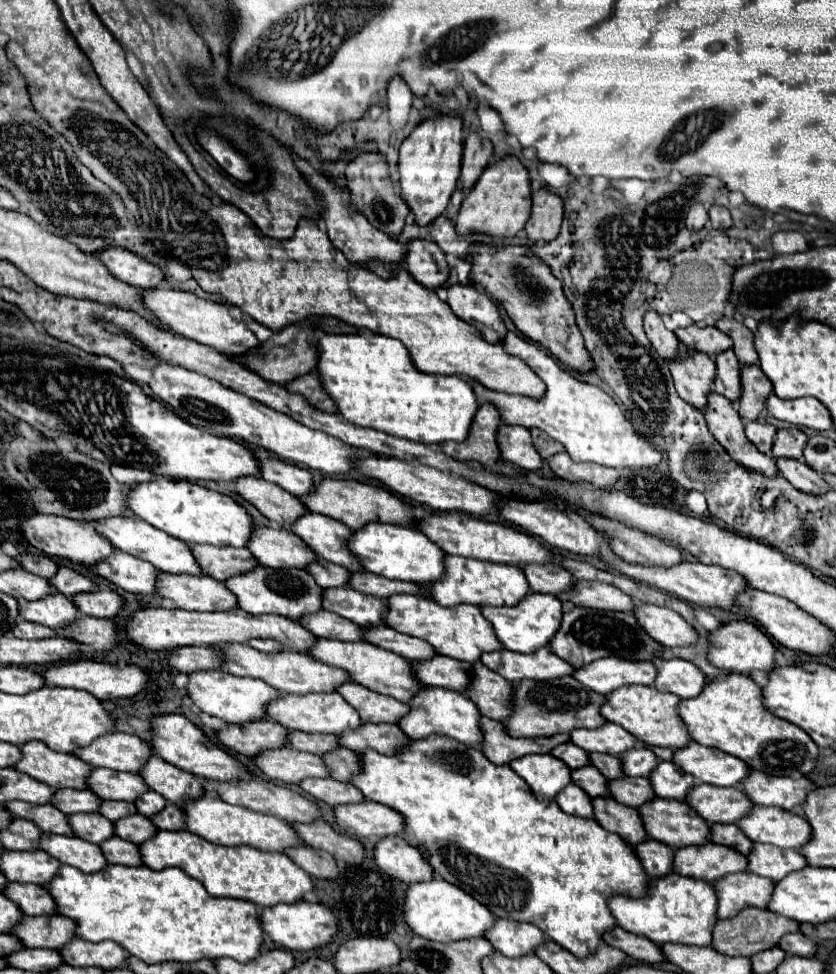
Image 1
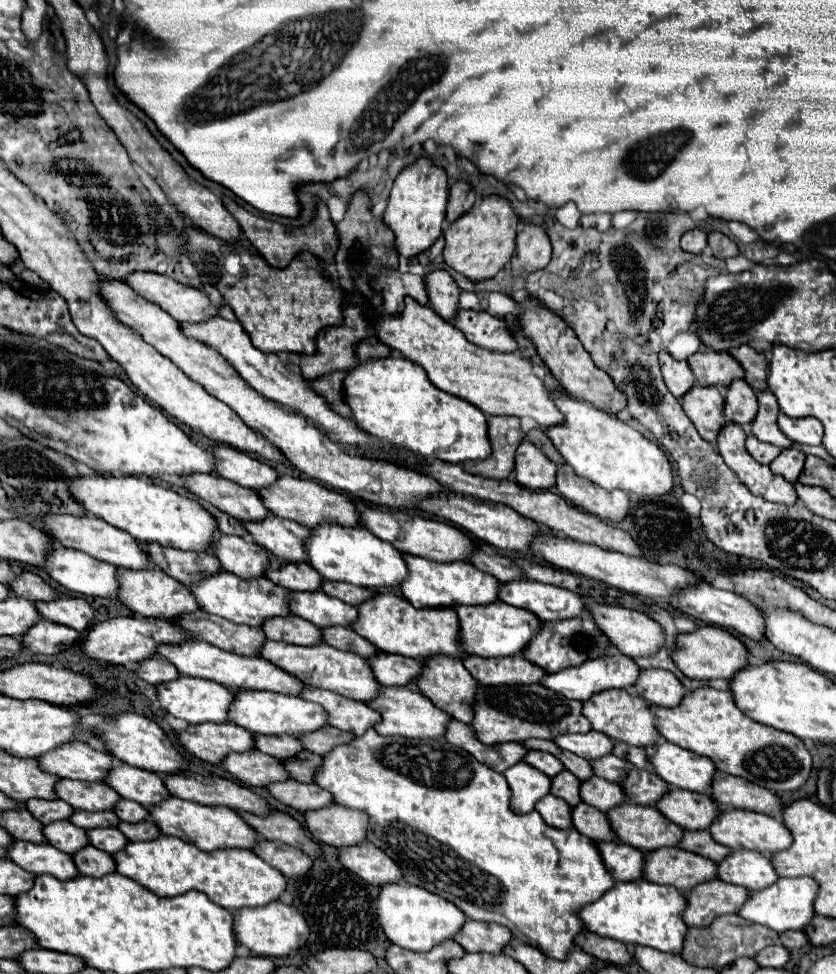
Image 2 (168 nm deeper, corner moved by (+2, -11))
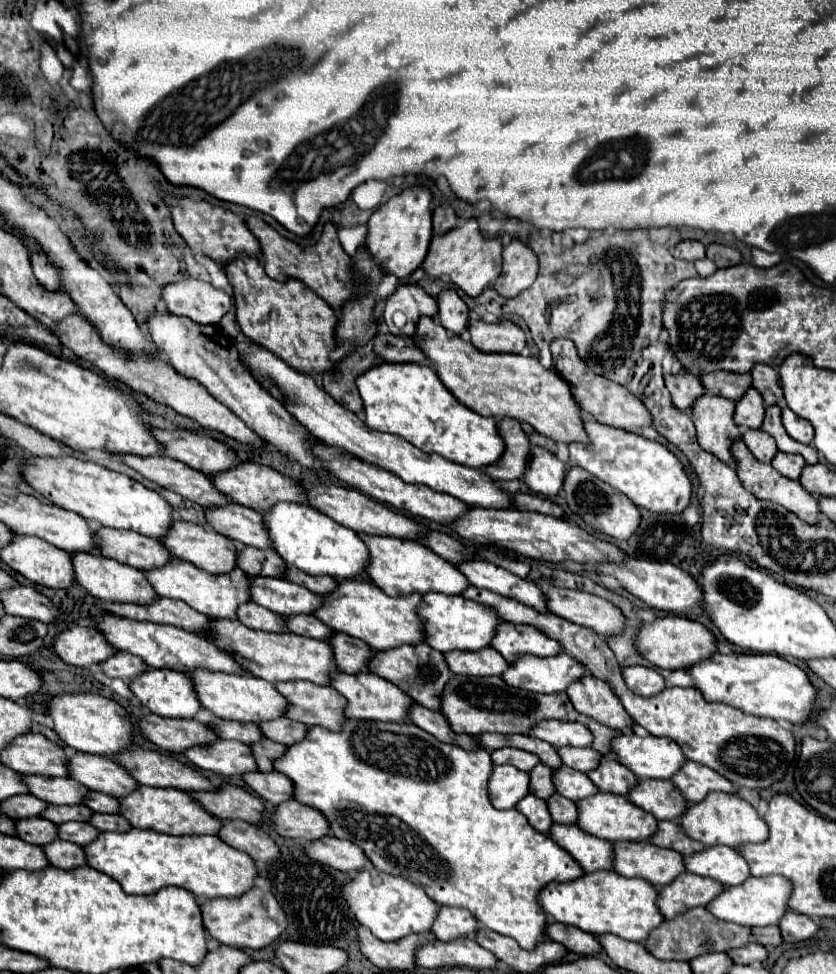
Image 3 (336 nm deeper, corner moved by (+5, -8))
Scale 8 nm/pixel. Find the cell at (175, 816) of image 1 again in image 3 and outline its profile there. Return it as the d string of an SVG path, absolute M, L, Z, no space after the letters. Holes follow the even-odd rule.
M95 813L89 823L95 825L99 831L119 831L119 833L125 833L125 831L133 829L131 823L123 815L101 815L101 813Z

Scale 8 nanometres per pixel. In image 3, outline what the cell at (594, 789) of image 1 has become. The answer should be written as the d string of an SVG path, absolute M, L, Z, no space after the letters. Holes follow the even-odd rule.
M541 763L541 765L537 765L529 775L531 775L529 793L537 795L537 797L541 797L541 799L549 799L551 793L555 793L553 779L551 779L551 775L553 775L551 767L547 767L547 765Z

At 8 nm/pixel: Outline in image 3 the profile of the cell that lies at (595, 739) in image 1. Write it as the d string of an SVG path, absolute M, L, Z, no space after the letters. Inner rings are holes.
M543 721L539 729L531 729L531 737L539 737L555 747L591 747L593 733L583 723Z

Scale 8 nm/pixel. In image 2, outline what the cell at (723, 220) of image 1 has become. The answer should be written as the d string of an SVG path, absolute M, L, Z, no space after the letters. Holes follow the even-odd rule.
M710 232L708 234L708 246L712 248L712 254L716 258L722 258L722 260L728 260L728 258L734 258L740 254L738 246L724 234L720 232Z

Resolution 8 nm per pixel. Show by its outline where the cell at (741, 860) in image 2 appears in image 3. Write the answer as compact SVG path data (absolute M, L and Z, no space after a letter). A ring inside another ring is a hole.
M727 845L707 847L703 853L695 853L685 857L687 871L703 877L711 877L727 887L741 885L751 877L749 863L745 857Z

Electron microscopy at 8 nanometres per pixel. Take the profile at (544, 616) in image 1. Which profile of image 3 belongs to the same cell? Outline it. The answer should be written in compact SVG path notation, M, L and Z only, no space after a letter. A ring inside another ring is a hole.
M429 593L423 597L425 603L419 607L419 615L425 621L427 629L427 645L433 649L447 651L479 651L491 647L497 627L503 623L499 613L491 605L481 605L477 601L465 597L443 597L441 593Z

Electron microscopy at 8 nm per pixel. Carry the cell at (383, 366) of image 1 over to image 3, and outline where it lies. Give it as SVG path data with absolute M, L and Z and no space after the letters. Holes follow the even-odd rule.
M381 363L355 379L365 409L365 425L375 431L401 435L425 453L437 453L453 463L485 467L503 453L495 419L481 417L459 403L439 381L437 373L425 363Z

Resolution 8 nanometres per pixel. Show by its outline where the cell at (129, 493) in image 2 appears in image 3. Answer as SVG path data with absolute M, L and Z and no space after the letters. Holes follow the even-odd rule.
M29 457L23 467L23 477L27 477L27 483L51 503L75 511L87 521L97 521L103 527L131 529L147 537L163 539L175 523L173 505L169 505L169 501L165 501L157 491L89 461L79 461L75 457Z

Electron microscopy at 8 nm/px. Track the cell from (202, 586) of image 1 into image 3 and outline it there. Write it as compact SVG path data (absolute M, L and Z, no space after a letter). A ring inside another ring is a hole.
M77 553L73 555L73 565L77 569L77 585L81 585L85 591L89 591L93 597L101 601L111 601L111 603L139 603L139 605L149 605L159 601L161 597L155 593L151 583L147 581L145 573L129 567L125 563L119 563L115 559L107 559L103 555L93 555L93 553Z

